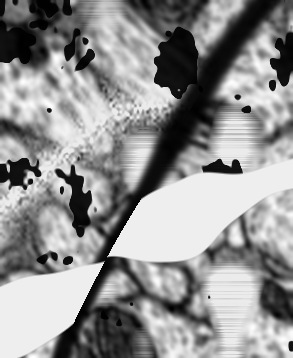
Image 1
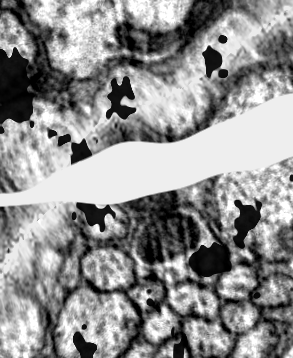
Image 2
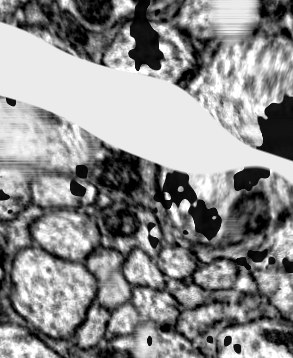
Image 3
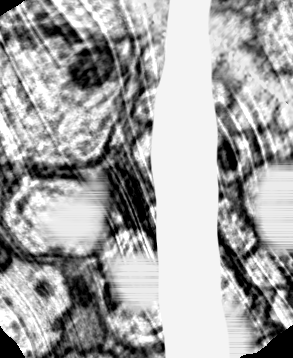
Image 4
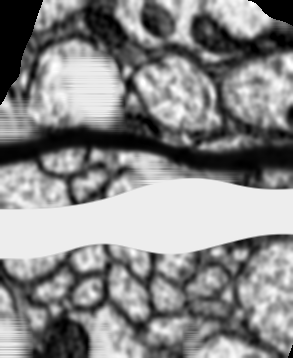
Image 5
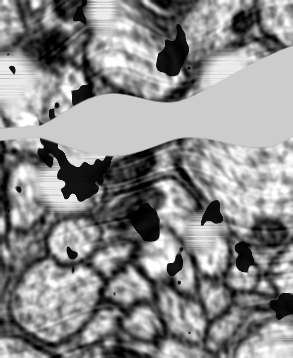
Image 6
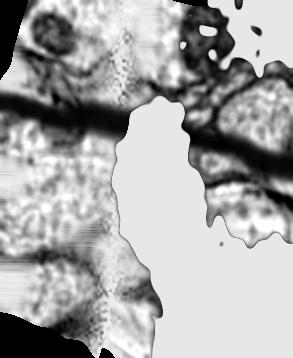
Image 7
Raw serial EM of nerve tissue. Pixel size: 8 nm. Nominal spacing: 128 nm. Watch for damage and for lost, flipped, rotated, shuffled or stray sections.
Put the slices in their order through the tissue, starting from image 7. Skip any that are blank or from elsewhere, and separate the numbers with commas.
7, 1, 4, 3, 6, 5, 2

